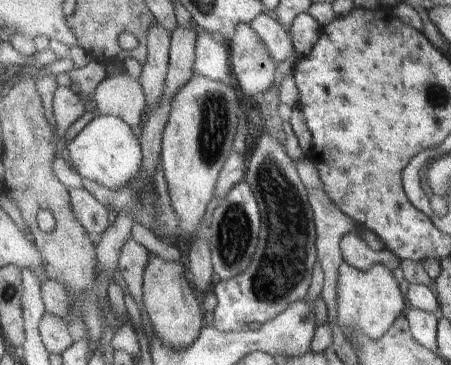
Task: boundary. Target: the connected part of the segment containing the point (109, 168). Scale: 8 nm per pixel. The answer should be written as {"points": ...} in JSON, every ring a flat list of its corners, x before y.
{"points":[[103,114,92,119,68,145,62,145,61,153,83,180,98,182,114,191,125,188,140,174,144,159,139,131,121,117]]}

